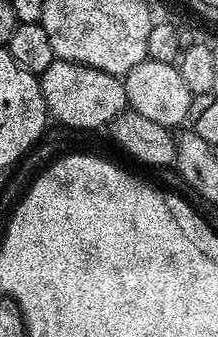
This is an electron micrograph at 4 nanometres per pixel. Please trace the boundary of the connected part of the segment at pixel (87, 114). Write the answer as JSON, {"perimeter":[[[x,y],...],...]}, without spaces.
{"perimeter":[[[55,58],[52,66],[40,77],[46,111],[66,128],[102,128],[113,125],[114,119],[127,111],[126,86],[119,77],[104,74],[102,70],[88,68]]]}

